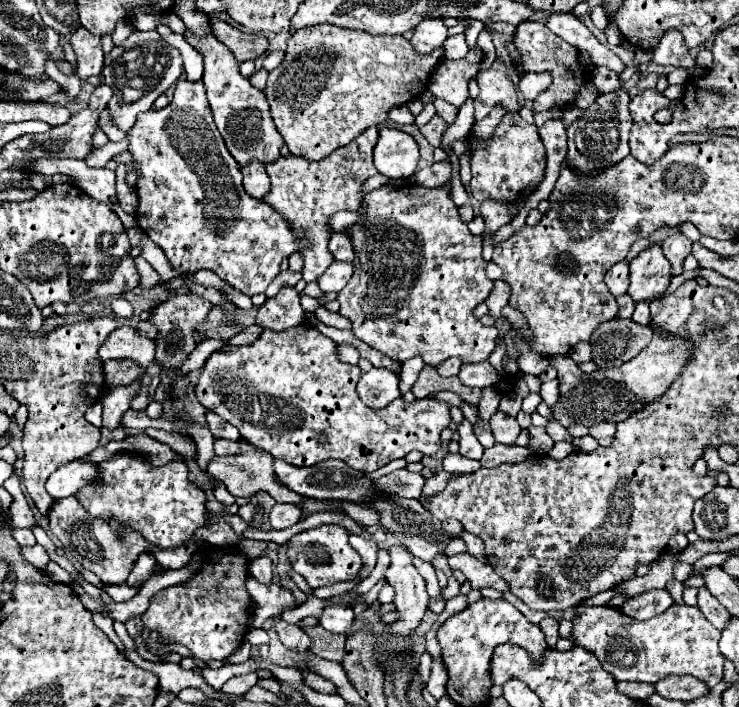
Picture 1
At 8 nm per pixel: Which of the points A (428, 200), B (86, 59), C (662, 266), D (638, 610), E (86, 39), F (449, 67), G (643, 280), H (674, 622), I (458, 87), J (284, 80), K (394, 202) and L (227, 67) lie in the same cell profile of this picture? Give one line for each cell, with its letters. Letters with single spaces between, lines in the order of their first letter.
A K
B E
C G
D
F I
H
J
L

